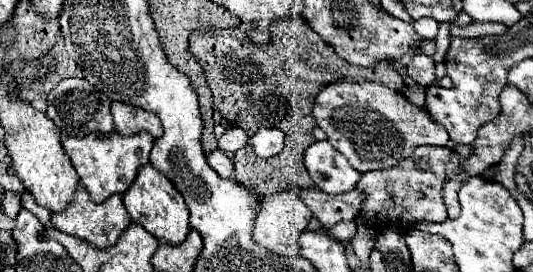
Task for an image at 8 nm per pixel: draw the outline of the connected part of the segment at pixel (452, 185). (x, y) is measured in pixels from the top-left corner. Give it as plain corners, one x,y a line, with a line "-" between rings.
460,171
452,181
446,181
444,187
442,187
442,197
444,197
444,203
446,203
446,209
448,209
448,217
450,219
456,219
460,215
460,203
458,203
458,189
460,185
466,181
466,173

